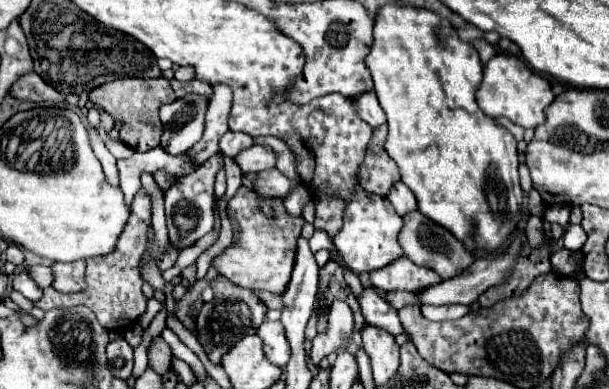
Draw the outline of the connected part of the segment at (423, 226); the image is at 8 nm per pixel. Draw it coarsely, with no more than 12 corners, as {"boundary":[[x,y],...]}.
{"boundary":[[419,210],[403,216],[407,258],[453,278],[473,262],[461,240]]}

